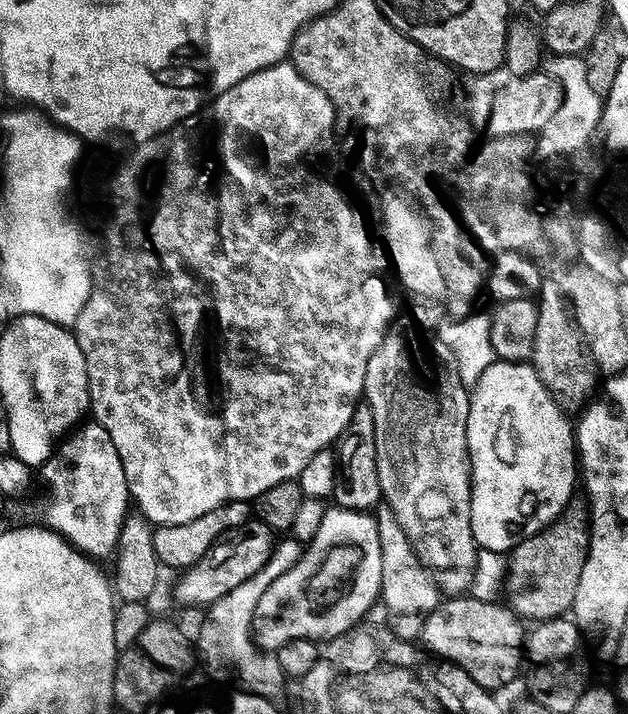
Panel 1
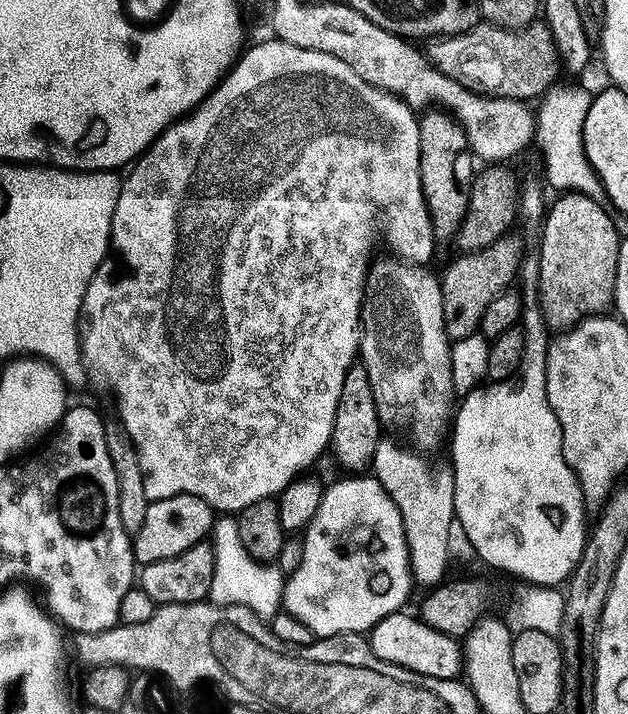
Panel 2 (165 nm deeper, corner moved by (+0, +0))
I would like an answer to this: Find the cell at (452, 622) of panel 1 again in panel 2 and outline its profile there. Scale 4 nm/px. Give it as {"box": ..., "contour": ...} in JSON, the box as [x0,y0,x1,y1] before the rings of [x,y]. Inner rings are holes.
{"box":[370,611,462,680],"contour":[[[407,611],[390,613],[370,629],[370,643],[374,654],[391,664],[414,670],[430,678],[454,680],[462,672],[462,644],[457,637],[431,628],[419,615],[407,616]]]}

